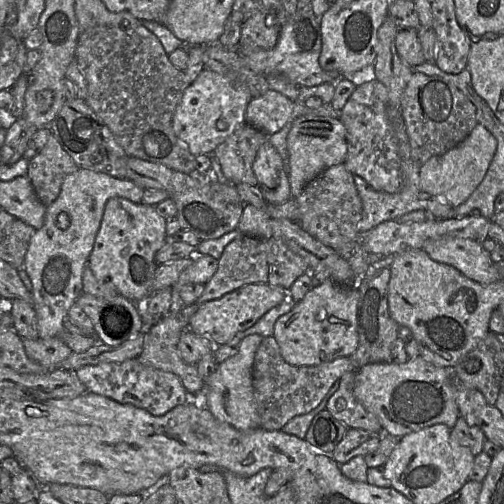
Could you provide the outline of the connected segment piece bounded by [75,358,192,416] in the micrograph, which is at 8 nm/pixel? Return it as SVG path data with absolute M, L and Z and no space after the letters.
M137 358L123 362L105 362L85 365L75 370L87 392L109 397L122 404L132 404L145 409L154 416L162 416L178 405L191 400L192 396L182 385L178 376L149 365L142 364Z

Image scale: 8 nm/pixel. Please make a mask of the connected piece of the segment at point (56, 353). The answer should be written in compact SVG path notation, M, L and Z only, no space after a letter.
M58 337L22 339L26 355L49 370L66 359L72 350Z

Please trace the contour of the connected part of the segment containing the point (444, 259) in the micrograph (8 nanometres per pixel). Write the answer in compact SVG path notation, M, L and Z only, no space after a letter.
M458 237L428 239L422 248L431 259L450 265L467 278L489 284L502 280L498 265L478 240Z

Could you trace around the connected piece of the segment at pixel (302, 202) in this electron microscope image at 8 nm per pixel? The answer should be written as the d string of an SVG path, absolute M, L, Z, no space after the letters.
M344 163L333 165L311 180L295 199L299 209L299 225L313 238L332 249L361 240L358 222L362 218L362 201L353 175Z

